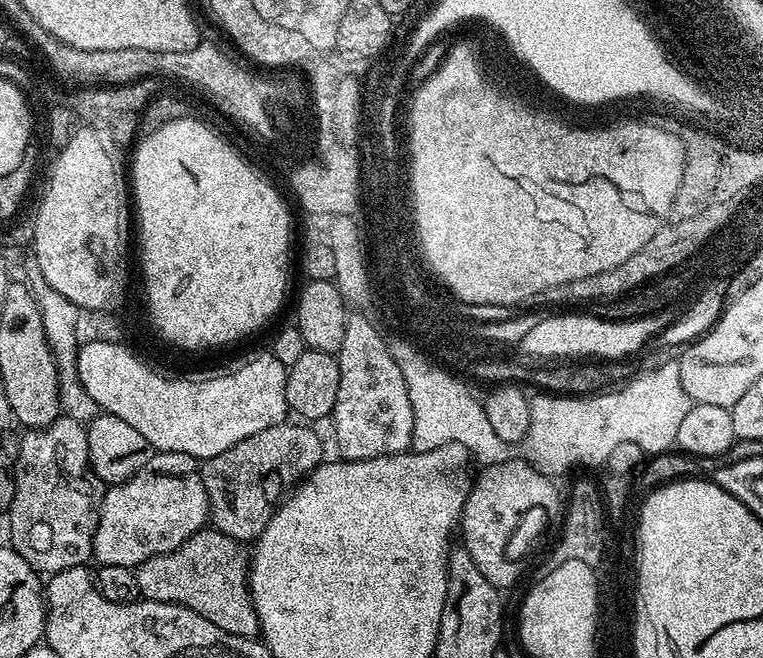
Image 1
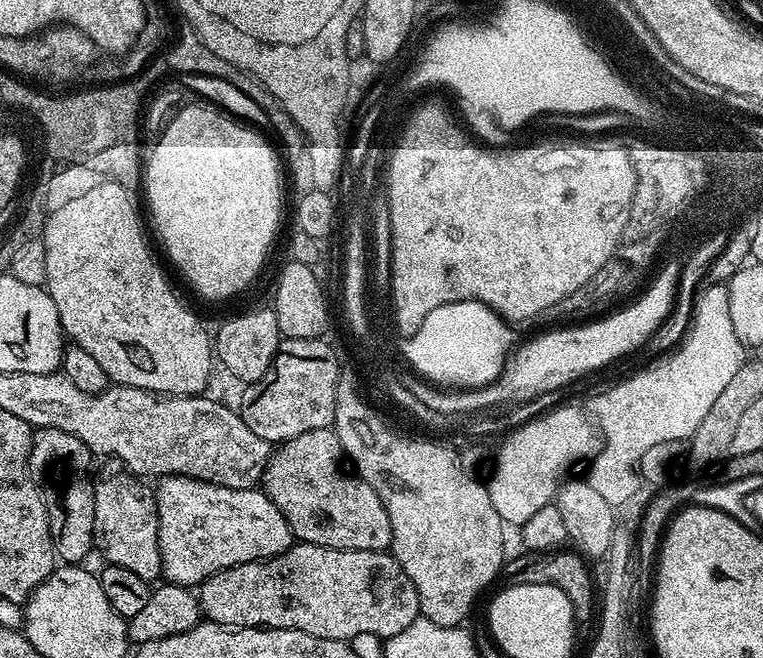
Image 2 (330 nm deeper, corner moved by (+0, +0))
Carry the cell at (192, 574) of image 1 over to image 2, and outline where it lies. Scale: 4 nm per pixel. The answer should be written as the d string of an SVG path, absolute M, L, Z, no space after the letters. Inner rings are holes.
M296 542L293 543L291 548L269 560L246 562L206 578L203 584L199 585L198 597L201 613L214 624L222 624L230 628L293 628L294 630L302 630L306 634L314 634L314 638L330 638L331 640L342 640L345 642L355 641L355 636L380 636L379 638L387 638L394 634L402 634L402 630L406 630L406 626L410 626L410 622L421 619L418 590L414 586L414 582L410 582L410 578L406 578L402 566L392 557L391 551L388 550L382 552L354 550L351 552L350 550L338 550L337 548L327 548L317 544Z

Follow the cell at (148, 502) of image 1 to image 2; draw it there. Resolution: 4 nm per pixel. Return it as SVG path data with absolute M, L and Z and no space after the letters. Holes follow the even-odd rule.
M165 476L155 485L158 526L157 546L161 552L163 579L191 589L203 584L206 578L227 568L233 568L255 560L269 560L291 548L294 537L290 522L274 506L274 502L262 490L226 489L204 480L188 476Z

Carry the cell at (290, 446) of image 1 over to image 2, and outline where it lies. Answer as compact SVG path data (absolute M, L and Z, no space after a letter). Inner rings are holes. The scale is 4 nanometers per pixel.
M335 427L298 434L298 438L284 441L271 453L263 472L262 491L272 499L274 506L278 506L278 510L282 510L297 541L351 552L382 552L391 549L390 514L386 514L386 506L382 506L382 498L378 498L376 491L366 481L349 471L346 464L344 469L343 463L345 461L342 459Z

